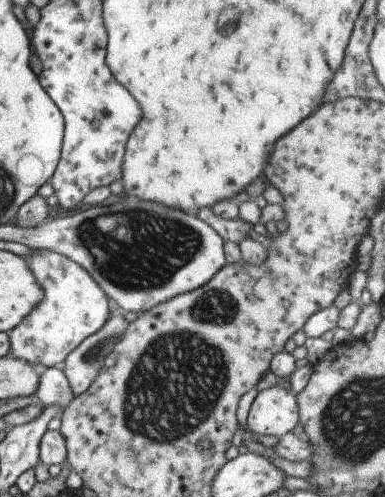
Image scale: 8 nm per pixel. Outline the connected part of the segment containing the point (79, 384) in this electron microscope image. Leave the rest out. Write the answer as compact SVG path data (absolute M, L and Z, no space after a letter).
M110 303L110 307L112 311L104 327L87 337L65 359L63 372L76 396L92 385L102 369L102 360L106 359L106 355L114 349L130 325L121 308L113 303Z

